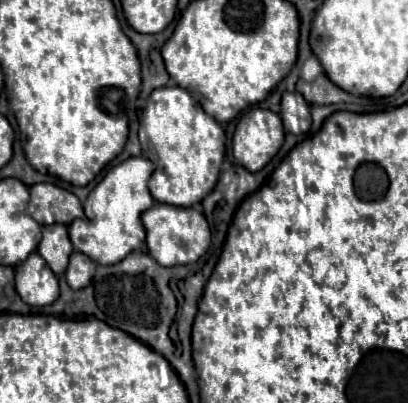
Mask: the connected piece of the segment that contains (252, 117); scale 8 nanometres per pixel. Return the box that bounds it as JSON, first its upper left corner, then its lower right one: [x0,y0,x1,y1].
[233,108,285,172]

